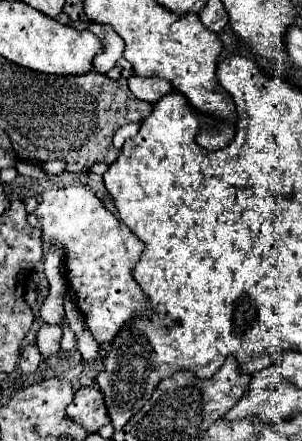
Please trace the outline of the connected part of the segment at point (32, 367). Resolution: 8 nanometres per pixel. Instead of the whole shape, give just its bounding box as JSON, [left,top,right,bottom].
[18,345,42,375]

